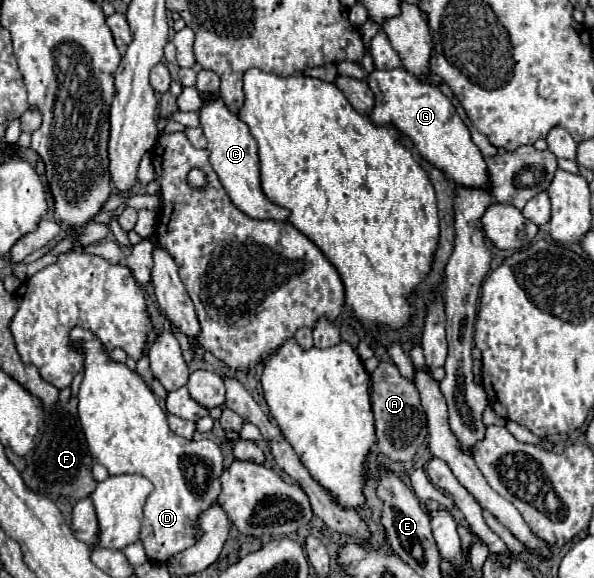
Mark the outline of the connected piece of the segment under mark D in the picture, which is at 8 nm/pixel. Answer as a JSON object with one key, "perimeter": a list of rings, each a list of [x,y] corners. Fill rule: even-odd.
{"perimeter":[[[74,328],[72,340],[84,342],[84,380],[80,384],[78,392],[78,416],[80,424],[88,442],[88,448],[92,452],[92,458],[102,464],[110,476],[120,474],[140,474],[146,476],[154,484],[154,492],[148,496],[144,504],[144,520],[142,520],[142,544],[146,548],[146,554],[154,562],[168,562],[174,554],[190,548],[198,542],[200,530],[196,528],[196,522],[204,510],[208,510],[220,494],[220,476],[224,472],[224,458],[220,452],[220,446],[212,440],[186,440],[182,436],[176,436],[168,422],[166,412],[158,406],[156,396],[152,390],[144,384],[144,380],[138,376],[138,372],[132,372],[126,364],[112,362],[108,352],[102,348],[100,340],[94,338],[88,330]]]}

